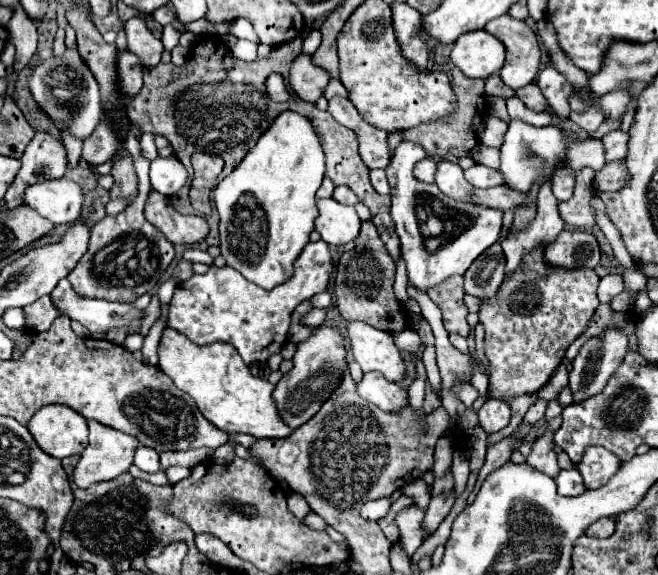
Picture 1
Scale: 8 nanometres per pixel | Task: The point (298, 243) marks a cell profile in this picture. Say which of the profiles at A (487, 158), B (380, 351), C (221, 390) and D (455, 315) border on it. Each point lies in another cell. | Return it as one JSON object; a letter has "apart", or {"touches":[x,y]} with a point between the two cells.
{"A":"apart","B":"apart","C":"apart","D":"apart"}

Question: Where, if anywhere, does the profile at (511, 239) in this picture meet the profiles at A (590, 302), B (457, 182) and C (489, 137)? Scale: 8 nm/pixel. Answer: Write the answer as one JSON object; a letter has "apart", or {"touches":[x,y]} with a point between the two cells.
{"A":{"touches":[523,257]},"B":"apart","C":"apart"}

